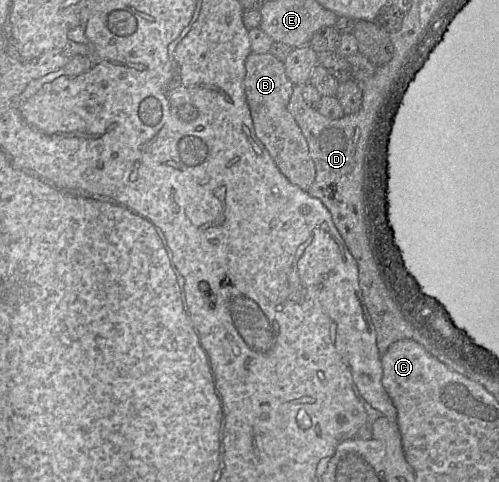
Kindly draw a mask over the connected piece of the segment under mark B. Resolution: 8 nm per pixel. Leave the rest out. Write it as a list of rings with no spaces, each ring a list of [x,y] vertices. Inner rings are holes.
[[[251,52],[245,60],[244,92],[257,138],[281,173],[294,185],[306,191],[316,176],[308,144],[295,119],[288,111],[294,84],[285,74],[283,63],[268,53]]]

